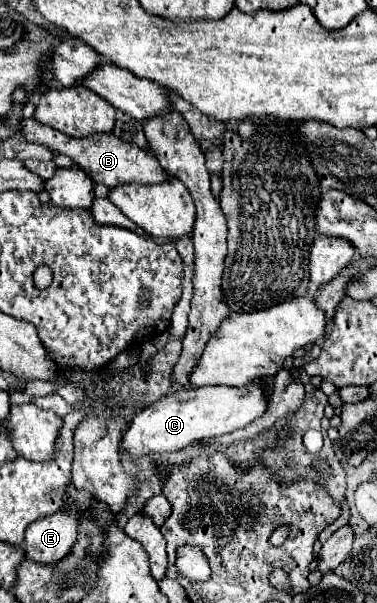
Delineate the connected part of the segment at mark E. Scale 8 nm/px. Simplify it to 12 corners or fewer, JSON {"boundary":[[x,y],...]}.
{"boundary":[[77,506],[25,530],[29,560],[55,564],[77,540]]}

